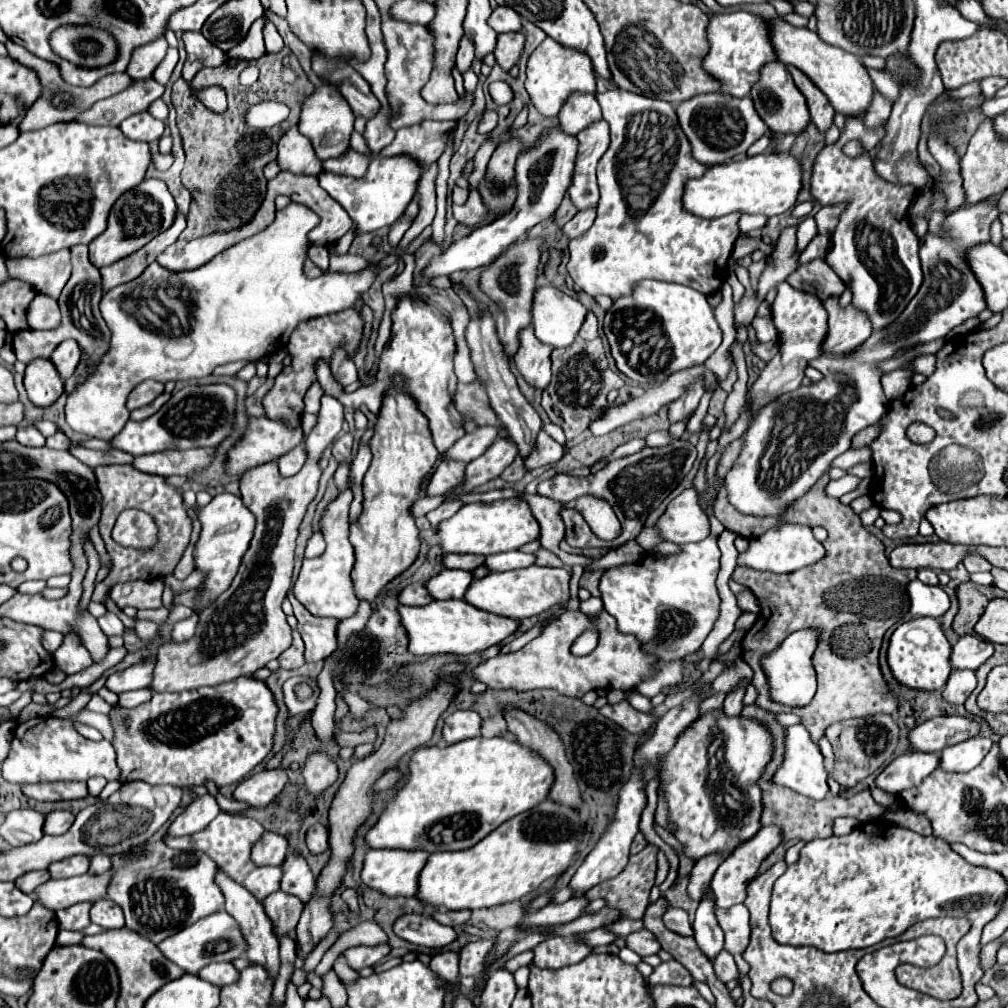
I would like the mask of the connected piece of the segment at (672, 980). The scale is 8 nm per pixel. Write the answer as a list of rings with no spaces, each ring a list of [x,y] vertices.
[[[670,961],[670,963],[662,963],[660,967],[656,967],[654,973],[648,977],[648,981],[650,981],[650,985],[688,987],[688,985],[692,985],[692,975],[678,961]]]

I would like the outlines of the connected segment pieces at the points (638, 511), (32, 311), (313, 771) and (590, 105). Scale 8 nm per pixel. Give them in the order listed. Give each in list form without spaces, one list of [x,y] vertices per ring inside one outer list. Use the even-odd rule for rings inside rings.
[[[676,439],[666,447],[646,447],[638,453],[634,453],[634,455],[620,457],[620,459],[610,459],[604,469],[600,469],[594,475],[588,475],[584,479],[576,479],[576,477],[568,477],[564,473],[558,473],[556,477],[552,477],[548,481],[542,481],[538,485],[538,495],[546,495],[548,499],[554,499],[562,505],[560,513],[562,513],[562,521],[566,525],[564,541],[570,547],[578,547],[578,549],[584,549],[584,547],[614,549],[614,547],[634,539],[640,533],[640,529],[644,527],[644,521],[650,515],[650,511],[654,511],[678,487],[678,483],[684,479],[684,475],[692,469],[694,461],[696,461],[696,447],[686,439]],[[580,495],[598,495],[598,497],[606,499],[612,505],[612,509],[614,509],[614,513],[616,513],[616,517],[622,525],[620,537],[616,537],[612,541],[598,539],[590,531],[584,517],[578,515],[578,511],[566,507],[568,501],[576,499]]]
[[[36,295],[28,305],[28,327],[30,329],[52,329],[60,323],[58,301],[52,297]]]
[[[314,751],[306,759],[306,765],[302,769],[302,777],[304,777],[306,793],[320,795],[330,785],[334,785],[338,781],[338,765],[328,753]]]
[[[574,93],[560,111],[560,125],[564,133],[578,135],[580,129],[586,129],[588,125],[602,121],[602,111],[594,95],[588,93]]]

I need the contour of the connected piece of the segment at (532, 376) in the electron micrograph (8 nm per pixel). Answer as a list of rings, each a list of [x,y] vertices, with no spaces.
[[[532,327],[524,329],[520,333],[520,349],[518,353],[514,355],[514,363],[516,363],[516,369],[520,371],[520,375],[526,379],[526,383],[534,389],[546,389],[548,383],[550,383],[550,351],[552,347],[550,345],[542,345],[536,337],[534,337],[534,331]]]

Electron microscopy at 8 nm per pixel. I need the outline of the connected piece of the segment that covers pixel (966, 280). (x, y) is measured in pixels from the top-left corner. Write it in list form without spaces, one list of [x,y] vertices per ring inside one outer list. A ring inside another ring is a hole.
[[[984,199],[946,219],[948,237],[926,233],[920,239],[924,283],[904,313],[888,325],[888,329],[874,331],[852,357],[820,355],[810,361],[810,365],[822,373],[820,381],[800,385],[796,391],[772,399],[754,415],[750,427],[742,435],[744,447],[724,479],[728,501],[736,505],[740,513],[780,519],[782,511],[790,507],[790,501],[800,499],[830,471],[832,461],[852,447],[852,437],[876,425],[888,411],[888,399],[880,383],[884,373],[878,365],[894,357],[900,349],[946,337],[956,325],[986,309],[984,293],[966,267],[962,253],[976,243],[990,241],[990,225],[998,215],[998,207]]]

